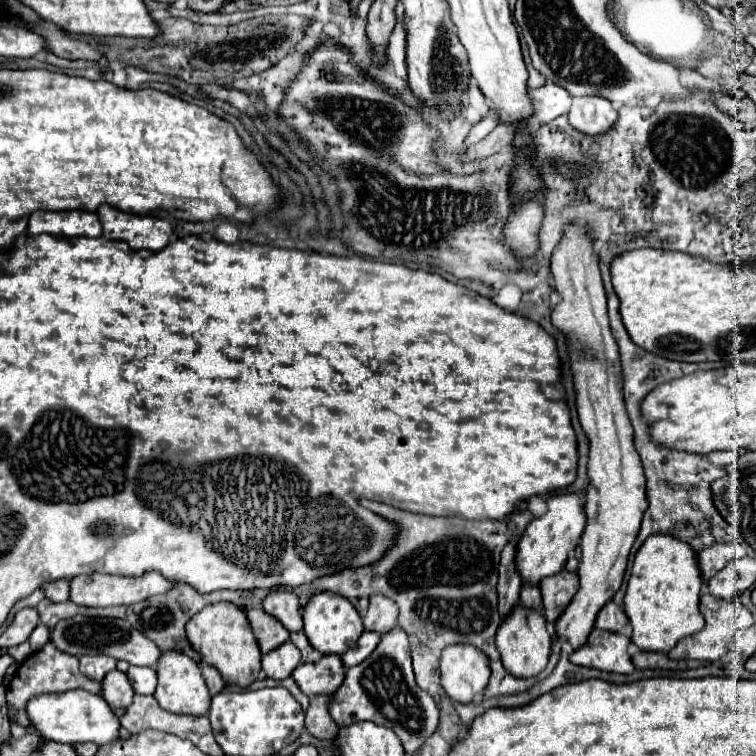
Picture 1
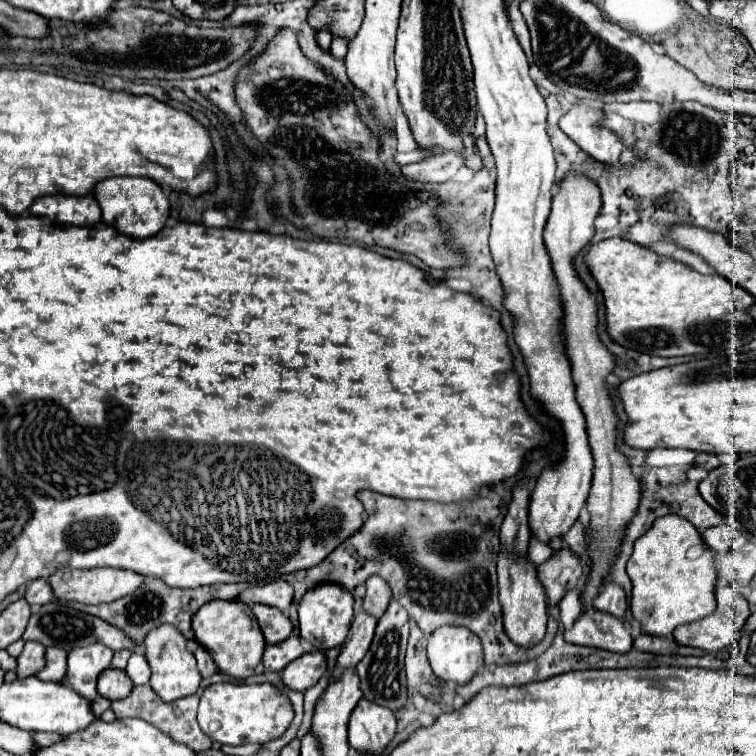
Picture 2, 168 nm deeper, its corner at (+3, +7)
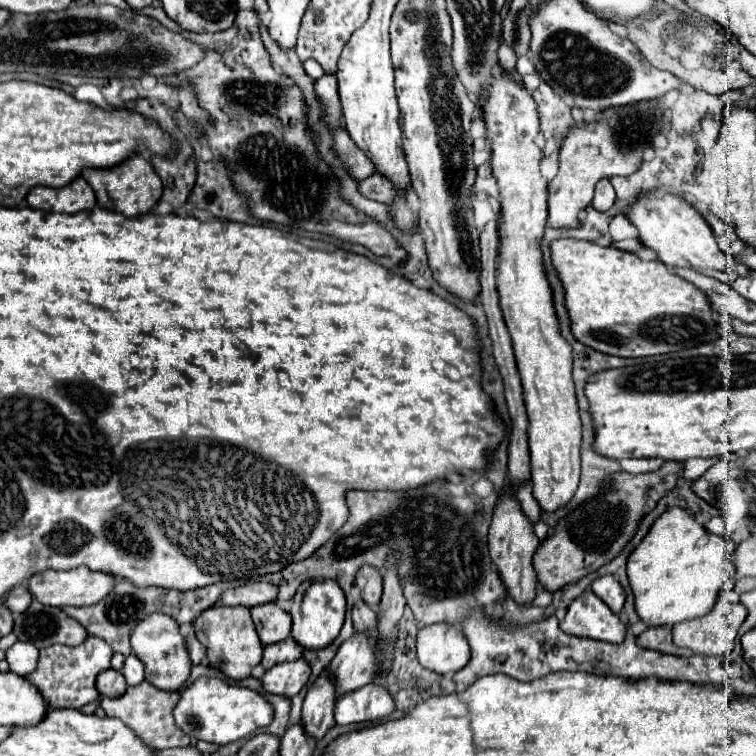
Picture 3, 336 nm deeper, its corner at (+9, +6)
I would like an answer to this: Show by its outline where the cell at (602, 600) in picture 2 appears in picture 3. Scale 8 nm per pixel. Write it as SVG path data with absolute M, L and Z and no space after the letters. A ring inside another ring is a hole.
M611 574L597 578L597 580L593 582L593 592L595 592L615 614L621 612L621 608L623 608L623 604L625 604L625 598L627 598L623 586L621 586L619 580L617 580L615 576L611 576Z

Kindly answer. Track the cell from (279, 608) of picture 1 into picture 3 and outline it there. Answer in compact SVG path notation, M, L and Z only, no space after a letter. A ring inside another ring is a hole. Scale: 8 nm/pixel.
M249 582L237 588L229 588L221 594L219 602L225 606L259 606L277 598L277 586L269 582Z

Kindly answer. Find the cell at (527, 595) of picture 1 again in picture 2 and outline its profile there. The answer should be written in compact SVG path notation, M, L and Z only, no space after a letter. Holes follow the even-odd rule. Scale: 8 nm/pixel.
M535 537L531 539L531 543L529 543L529 553L527 553L527 559L537 567L537 565L541 565L541 563L545 563L549 557L553 555L553 549L549 547L549 545L545 545L545 543L539 543Z

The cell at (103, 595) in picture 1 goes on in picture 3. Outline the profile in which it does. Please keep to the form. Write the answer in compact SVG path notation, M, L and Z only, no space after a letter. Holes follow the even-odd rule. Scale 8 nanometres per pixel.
M89 568L45 570L27 580L27 590L35 600L39 600L45 606L65 608L65 606L93 606L113 590L113 584L115 584L113 576L105 576L103 572L93 572Z

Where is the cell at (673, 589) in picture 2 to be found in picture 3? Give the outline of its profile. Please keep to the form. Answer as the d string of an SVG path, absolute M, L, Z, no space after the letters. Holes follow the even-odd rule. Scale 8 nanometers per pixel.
M667 508L651 526L647 536L641 540L641 544L631 552L627 560L627 574L629 574L629 584L635 596L635 610L639 618L647 626L675 626L677 622L689 620L689 618L699 618L707 612L717 602L717 596L723 588L725 582L729 582L735 574L733 566L733 552L735 544L727 536L717 536L707 532L701 524L695 522L693 514L685 508Z

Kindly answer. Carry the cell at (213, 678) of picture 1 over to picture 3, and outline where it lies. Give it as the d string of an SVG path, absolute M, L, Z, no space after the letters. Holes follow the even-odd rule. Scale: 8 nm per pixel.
M191 632L191 634L187 634L185 642L187 642L187 650L189 650L189 656L191 656L193 664L201 664L205 660L205 648L197 640L197 636Z

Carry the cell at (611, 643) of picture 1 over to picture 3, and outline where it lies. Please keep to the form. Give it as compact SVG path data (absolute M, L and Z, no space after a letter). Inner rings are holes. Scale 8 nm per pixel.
M591 590L569 604L567 616L561 620L561 630L611 644L619 644L625 638L625 624L621 618L615 616L599 596L593 596Z

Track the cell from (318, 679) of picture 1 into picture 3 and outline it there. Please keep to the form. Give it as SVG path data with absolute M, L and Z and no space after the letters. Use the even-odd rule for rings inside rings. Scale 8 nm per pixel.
M299 658L297 662L285 662L285 664L277 664L275 668L269 668L263 674L261 684L269 694L293 698L307 684L309 674L311 674L309 664L303 658Z

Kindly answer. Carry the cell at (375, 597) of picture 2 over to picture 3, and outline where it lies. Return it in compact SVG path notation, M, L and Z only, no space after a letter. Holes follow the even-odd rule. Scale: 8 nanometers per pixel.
M363 564L363 566L357 570L355 584L361 588L361 598L363 598L371 608L375 608L375 606L379 604L381 592L383 592L381 572L377 572L377 568L373 568L373 566L369 566L369 564Z

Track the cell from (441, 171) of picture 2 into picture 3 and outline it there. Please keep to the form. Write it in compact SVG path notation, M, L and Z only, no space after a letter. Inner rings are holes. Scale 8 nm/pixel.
M371 174L369 178L361 180L357 184L357 190L361 196L377 200L377 202L389 204L393 200L393 184L389 184L383 176L377 176L377 174Z

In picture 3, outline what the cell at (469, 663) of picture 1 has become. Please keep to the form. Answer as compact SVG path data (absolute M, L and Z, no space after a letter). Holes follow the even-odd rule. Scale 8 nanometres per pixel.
M425 626L417 634L417 658L431 672L455 674L469 662L469 644L459 626Z

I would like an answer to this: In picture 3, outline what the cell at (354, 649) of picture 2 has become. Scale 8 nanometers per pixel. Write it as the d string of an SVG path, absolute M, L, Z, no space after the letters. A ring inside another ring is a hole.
M357 600L353 606L353 626L357 632L371 632L375 628L377 614L371 606L367 606L363 600Z

